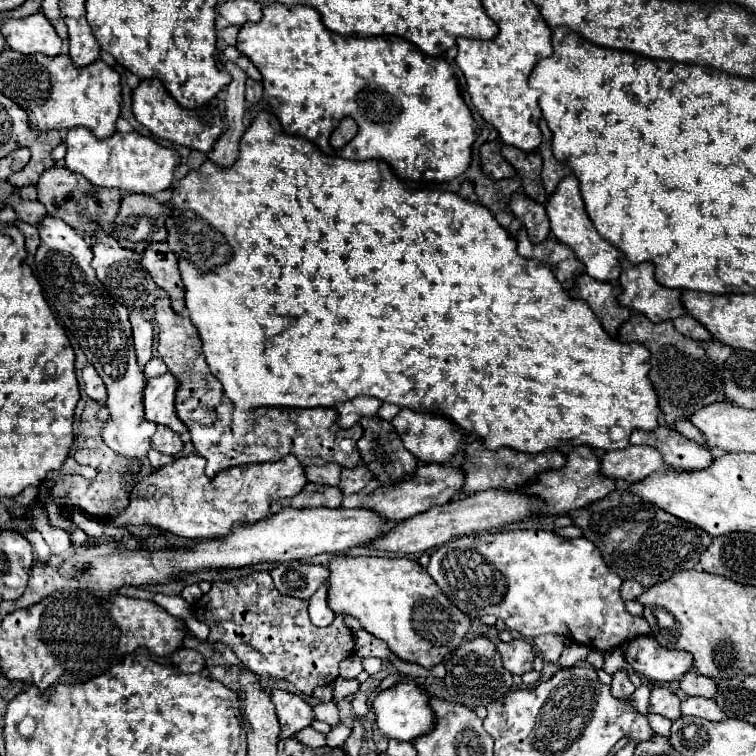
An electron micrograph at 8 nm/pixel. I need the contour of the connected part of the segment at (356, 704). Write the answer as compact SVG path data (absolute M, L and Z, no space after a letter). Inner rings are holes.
M358 690L355 694L354 701L352 703L354 712L359 717L365 717L370 710L368 710L367 696L363 692Z

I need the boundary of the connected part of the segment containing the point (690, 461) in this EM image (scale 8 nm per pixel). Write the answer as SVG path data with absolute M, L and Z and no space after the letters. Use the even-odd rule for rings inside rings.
M660 425L658 429L652 429L652 431L634 429L630 443L632 445L652 445L660 449L664 463L676 469L688 469L688 471L704 469L714 459L710 449L698 445L696 441L686 439L676 429L668 429L666 425Z

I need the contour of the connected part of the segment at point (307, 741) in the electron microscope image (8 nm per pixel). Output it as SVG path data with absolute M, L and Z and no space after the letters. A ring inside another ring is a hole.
M306 727L306 729L302 729L298 735L296 735L296 739L300 741L300 743L304 743L304 745L308 745L308 747L322 747L322 745L326 745L326 737L322 735L322 733L318 733L318 731L314 731L312 727Z

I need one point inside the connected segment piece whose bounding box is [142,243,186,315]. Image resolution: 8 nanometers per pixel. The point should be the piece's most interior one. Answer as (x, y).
(161, 263)

